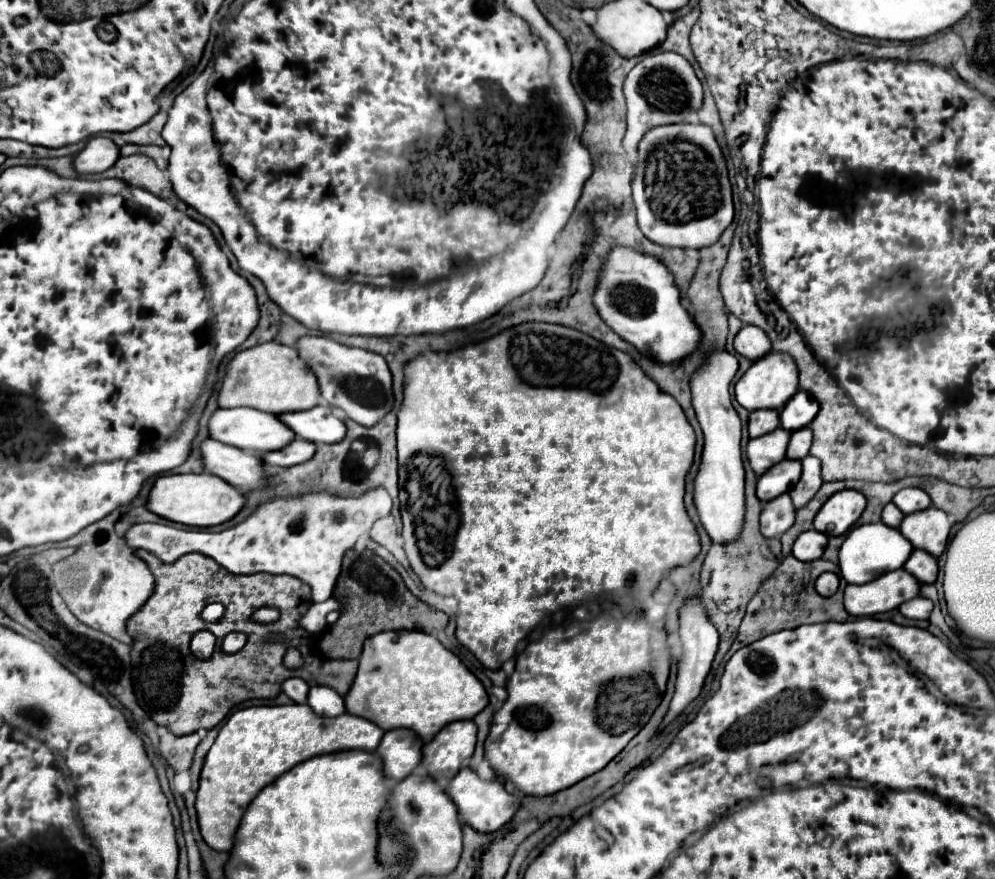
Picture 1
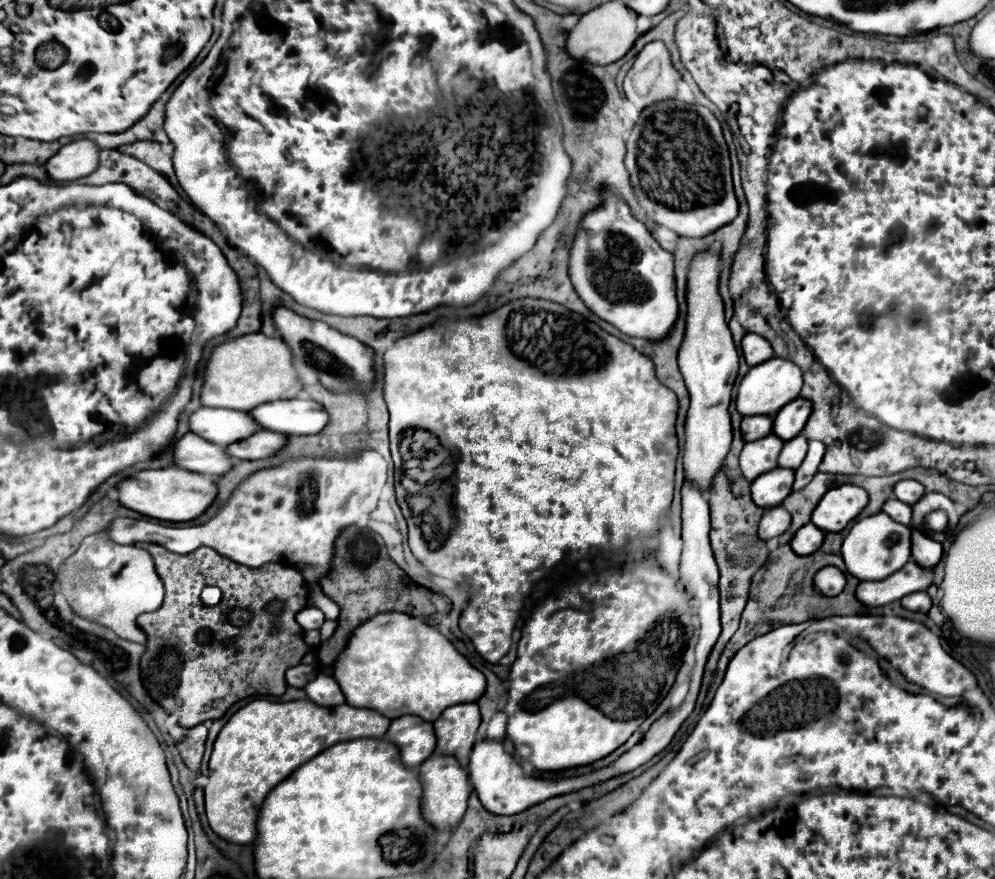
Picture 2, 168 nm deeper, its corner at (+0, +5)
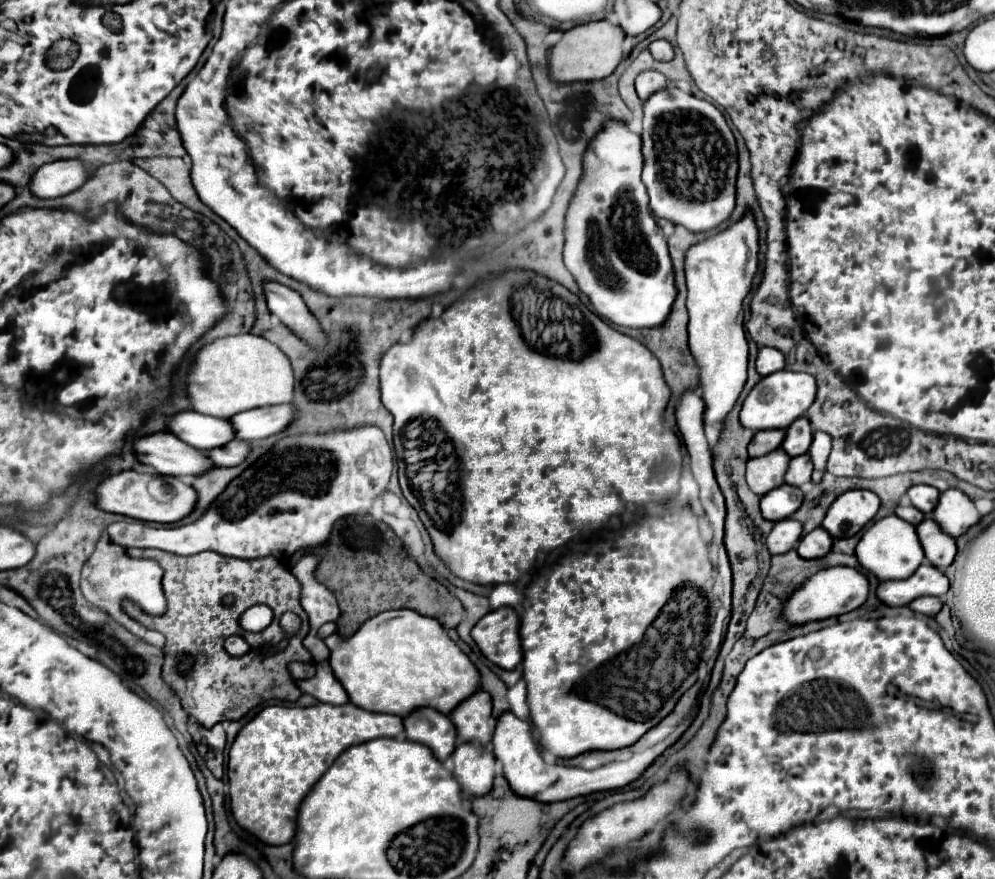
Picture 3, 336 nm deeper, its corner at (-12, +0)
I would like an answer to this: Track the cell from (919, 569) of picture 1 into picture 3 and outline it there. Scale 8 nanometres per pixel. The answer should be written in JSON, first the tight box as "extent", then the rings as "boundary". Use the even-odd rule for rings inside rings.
{"extent":[916,518,956,570],"boundary":[[[926,518],[924,524],[918,524],[916,532],[926,560],[938,570],[946,570],[956,556],[956,542],[952,540],[952,536],[944,536],[944,532],[940,532],[940,526],[930,518]]]}

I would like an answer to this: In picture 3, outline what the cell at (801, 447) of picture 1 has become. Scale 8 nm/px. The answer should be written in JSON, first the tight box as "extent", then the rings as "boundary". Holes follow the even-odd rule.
{"extent":[786,454,814,486],"boundary":[[[802,454],[802,456],[796,456],[790,460],[790,466],[788,466],[788,472],[786,472],[786,482],[792,484],[792,486],[804,486],[810,482],[810,474],[814,470],[814,464],[812,464],[812,458],[810,454]]]}

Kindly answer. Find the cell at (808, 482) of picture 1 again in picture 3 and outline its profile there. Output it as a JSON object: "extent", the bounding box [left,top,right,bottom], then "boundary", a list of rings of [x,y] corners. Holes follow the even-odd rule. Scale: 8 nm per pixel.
{"extent":[810,432,830,484],"boundary":[[[814,432],[814,440],[810,446],[810,456],[814,462],[814,472],[812,472],[812,482],[818,484],[822,480],[822,476],[826,474],[826,462],[830,456],[830,436],[824,432]]]}

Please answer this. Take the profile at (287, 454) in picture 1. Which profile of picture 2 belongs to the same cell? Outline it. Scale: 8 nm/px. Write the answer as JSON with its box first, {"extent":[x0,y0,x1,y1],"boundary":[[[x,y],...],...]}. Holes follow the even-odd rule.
{"extent":[226,431,286,459],"boundary":[[[256,431],[248,439],[226,445],[226,451],[228,455],[232,455],[232,459],[262,459],[276,453],[284,445],[286,435],[274,431]]]}

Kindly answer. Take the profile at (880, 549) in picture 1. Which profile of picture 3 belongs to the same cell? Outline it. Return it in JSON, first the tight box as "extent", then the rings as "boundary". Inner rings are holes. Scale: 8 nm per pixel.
{"extent":[856,516,924,582],"boundary":[[[888,516],[882,520],[876,520],[860,538],[856,546],[856,558],[860,566],[868,572],[872,572],[880,582],[884,580],[906,580],[910,578],[916,568],[924,562],[924,552],[920,546],[920,540],[916,536],[916,528],[898,516]]]}

